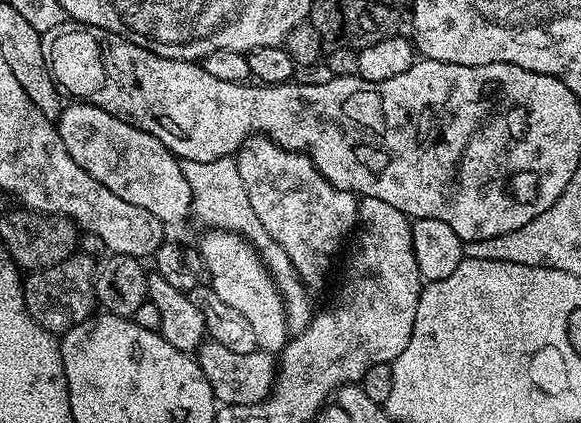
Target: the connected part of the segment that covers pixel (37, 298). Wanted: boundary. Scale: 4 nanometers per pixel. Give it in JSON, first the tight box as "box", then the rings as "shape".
{"box":[24,250,98,334],"shape":[[[78,250],[73,255],[63,258],[50,268],[44,268],[38,272],[28,273],[24,277],[25,305],[43,326],[54,334],[63,334],[68,328],[74,328],[79,322],[89,319],[94,315],[97,295],[95,294],[95,278],[97,277],[98,261],[92,260],[84,250]]]}

